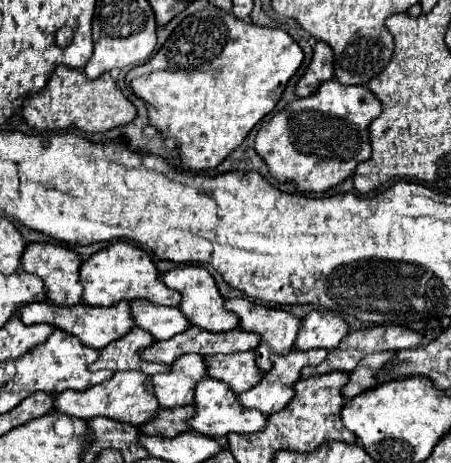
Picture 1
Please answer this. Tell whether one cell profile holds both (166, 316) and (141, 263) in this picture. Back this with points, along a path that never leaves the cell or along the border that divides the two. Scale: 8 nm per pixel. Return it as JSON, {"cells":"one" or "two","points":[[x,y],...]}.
{"cells":"two","points":[[130,302],[133,300],[143,299],[146,301],[151,301],[156,305],[170,307],[178,306]]}

